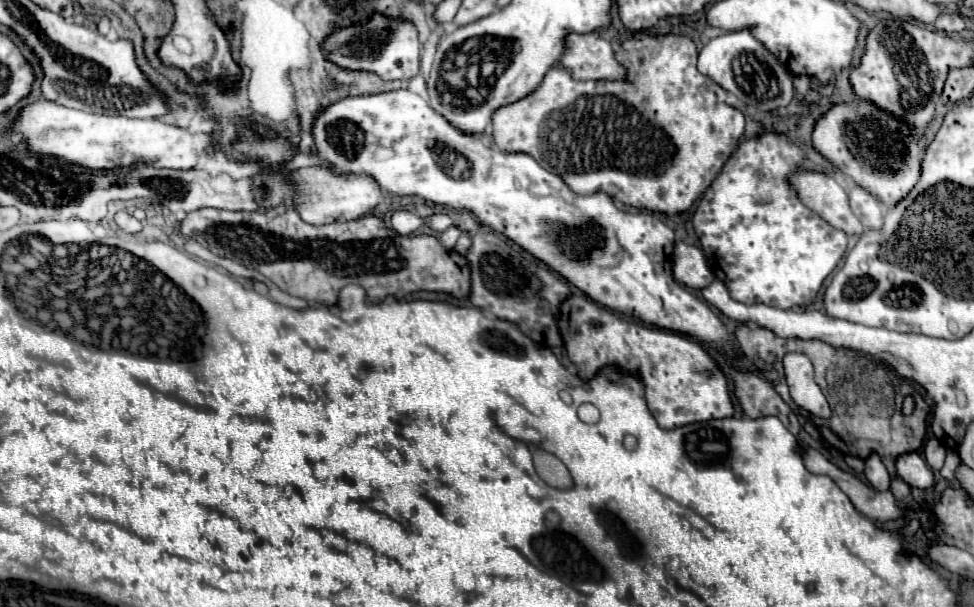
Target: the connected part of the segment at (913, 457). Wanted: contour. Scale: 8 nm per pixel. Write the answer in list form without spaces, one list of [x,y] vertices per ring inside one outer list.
[[[915,451],[913,453],[905,453],[905,455],[901,455],[897,459],[897,473],[911,487],[927,489],[927,487],[931,487],[935,483],[933,481],[933,471],[923,461],[923,457],[919,453],[915,453]]]

